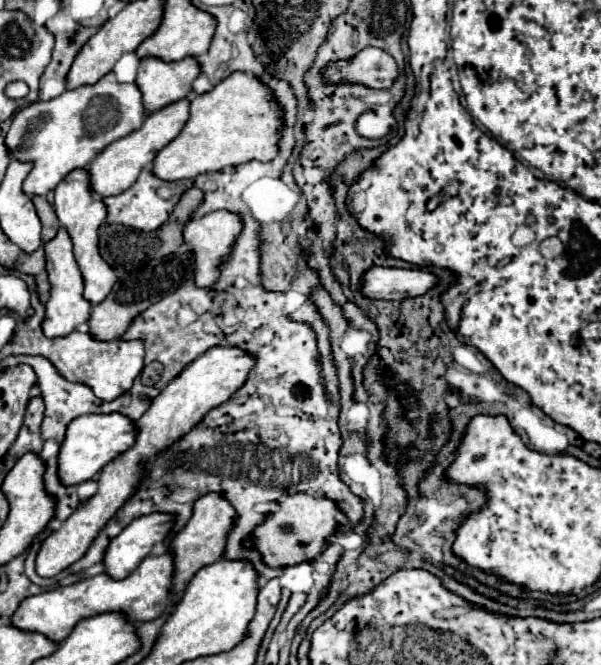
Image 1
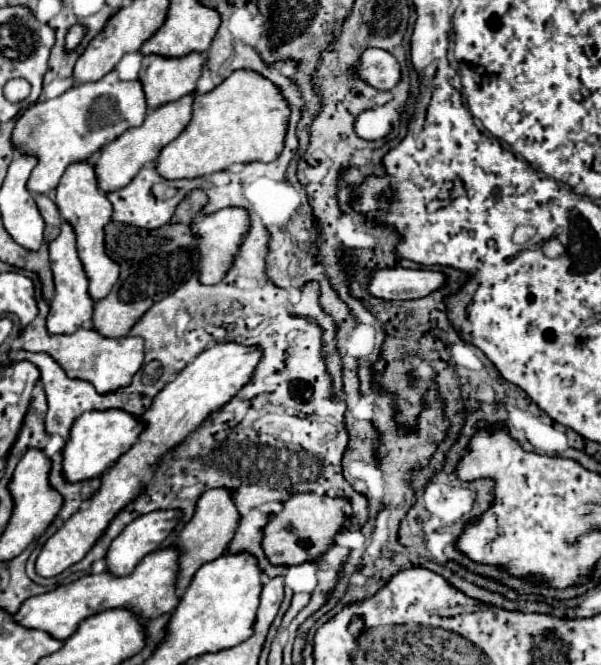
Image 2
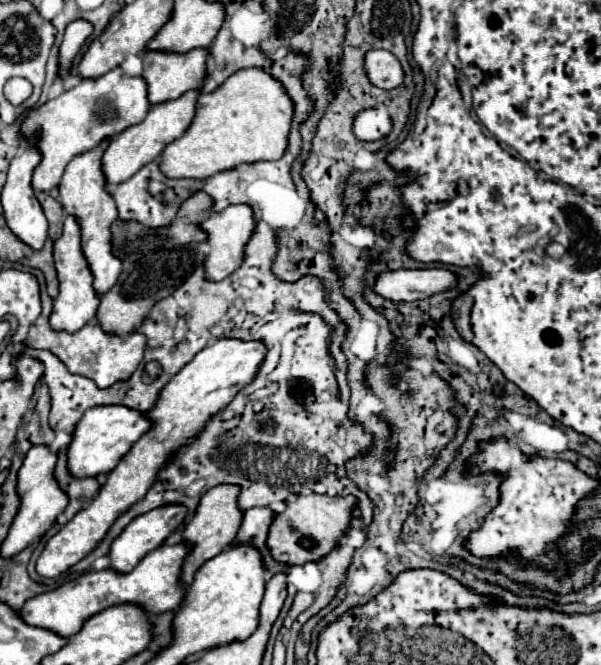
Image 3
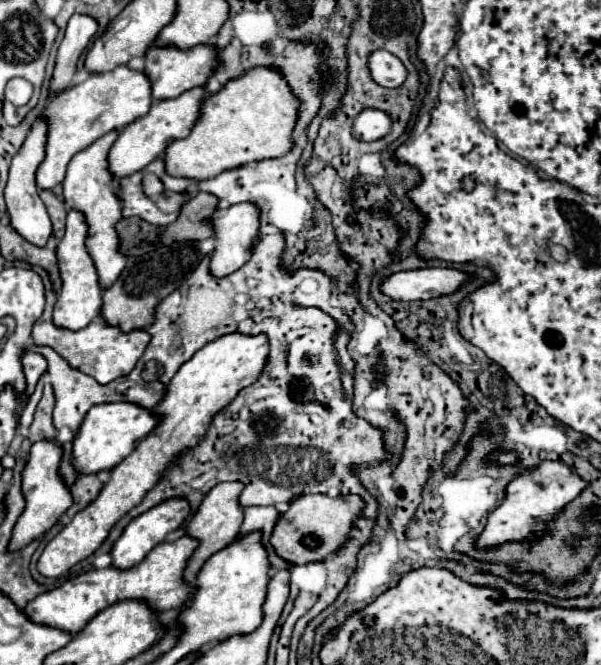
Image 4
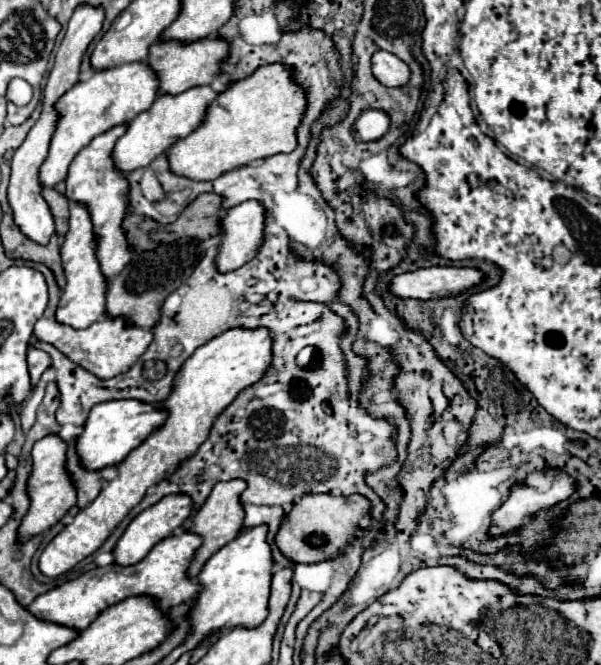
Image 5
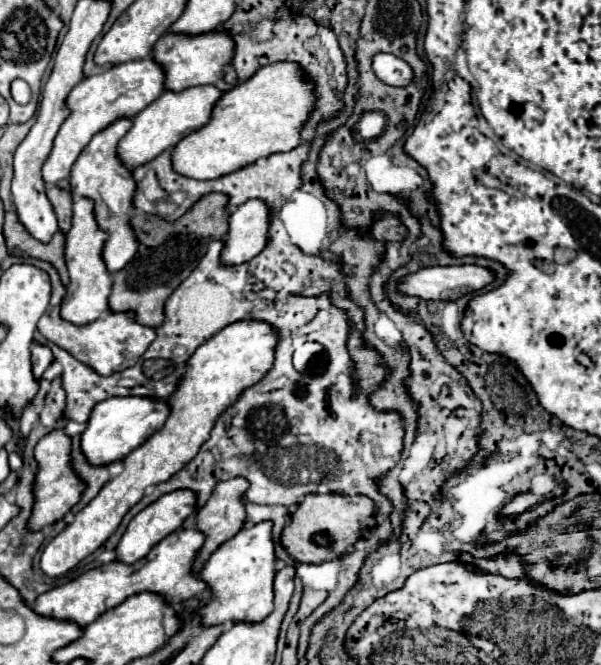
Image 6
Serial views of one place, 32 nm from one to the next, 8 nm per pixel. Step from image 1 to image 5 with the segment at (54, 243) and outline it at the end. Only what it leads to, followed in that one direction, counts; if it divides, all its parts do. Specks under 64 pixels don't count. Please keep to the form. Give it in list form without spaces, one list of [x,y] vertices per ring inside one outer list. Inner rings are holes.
[[[78,204],[70,206],[68,218],[68,232],[64,242],[60,244],[60,258],[66,276],[66,286],[60,296],[60,304],[56,308],[56,320],[60,324],[68,324],[72,328],[86,328],[88,324],[96,322],[104,314],[104,300],[108,284],[104,284],[104,276],[100,276],[100,264],[96,264],[96,244],[92,234],[92,222],[88,220],[88,212]]]

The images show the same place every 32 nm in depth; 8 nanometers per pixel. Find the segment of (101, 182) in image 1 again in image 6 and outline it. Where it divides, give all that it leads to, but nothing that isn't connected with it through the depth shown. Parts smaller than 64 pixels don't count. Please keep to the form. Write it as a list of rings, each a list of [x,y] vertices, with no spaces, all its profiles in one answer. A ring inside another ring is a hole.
[[[192,86],[184,92],[162,92],[144,112],[140,112],[132,120],[132,128],[118,142],[118,158],[126,168],[138,168],[160,156],[164,150],[174,148],[184,136],[196,132],[208,122],[208,108],[222,96],[222,92],[214,86]]]

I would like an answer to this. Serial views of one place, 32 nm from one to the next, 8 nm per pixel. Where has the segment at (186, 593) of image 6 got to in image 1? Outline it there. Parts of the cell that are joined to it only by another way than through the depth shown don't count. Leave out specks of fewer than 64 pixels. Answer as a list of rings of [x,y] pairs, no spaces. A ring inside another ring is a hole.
[[[170,552],[158,558],[148,556],[140,562],[134,574],[130,574],[124,580],[112,580],[106,574],[98,574],[90,580],[82,580],[70,586],[60,586],[56,590],[50,590],[38,596],[24,598],[20,606],[16,608],[16,612],[12,614],[10,626],[24,632],[38,632],[46,636],[48,640],[52,640],[54,644],[60,644],[60,640],[64,640],[64,636],[72,632],[72,624],[88,616],[96,616],[104,612],[120,612],[130,622],[148,622],[148,620],[158,618],[160,616],[158,606],[166,604],[172,598],[170,594],[172,572],[174,572],[174,560]]]

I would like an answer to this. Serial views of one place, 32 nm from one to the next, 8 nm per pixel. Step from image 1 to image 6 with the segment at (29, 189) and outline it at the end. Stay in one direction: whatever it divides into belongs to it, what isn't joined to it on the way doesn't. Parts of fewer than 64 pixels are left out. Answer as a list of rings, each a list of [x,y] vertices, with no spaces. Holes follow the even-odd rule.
[[[152,58],[118,64],[106,72],[82,80],[66,96],[66,106],[70,114],[62,122],[54,138],[52,152],[42,166],[42,180],[46,184],[56,184],[68,178],[68,168],[72,168],[72,160],[76,160],[76,156],[88,146],[88,140],[92,140],[94,134],[102,132],[118,118],[134,118],[134,114],[142,112],[162,92],[164,92],[164,72]]]

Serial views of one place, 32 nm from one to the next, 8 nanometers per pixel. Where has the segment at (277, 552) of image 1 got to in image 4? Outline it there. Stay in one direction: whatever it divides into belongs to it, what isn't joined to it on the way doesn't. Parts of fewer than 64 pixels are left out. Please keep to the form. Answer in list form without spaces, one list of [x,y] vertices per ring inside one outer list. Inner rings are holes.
[[[308,494],[292,498],[288,512],[280,514],[280,518],[274,524],[270,544],[274,546],[276,554],[290,564],[320,562],[344,544],[352,530],[352,522],[362,514],[362,508],[364,508],[362,498],[354,494],[336,498],[330,498],[326,494]]]

